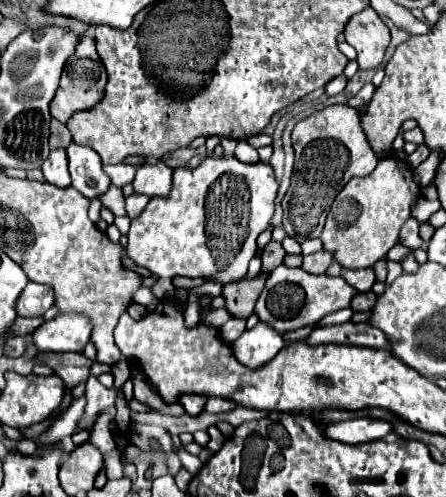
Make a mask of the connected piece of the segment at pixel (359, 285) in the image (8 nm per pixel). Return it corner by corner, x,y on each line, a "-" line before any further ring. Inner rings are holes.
346,269
346,271
342,273
342,277
344,277
344,281
346,281
348,285
352,285
352,287
354,287
356,291
360,291
360,293
370,291
372,283
376,281
372,269
358,269
358,271

